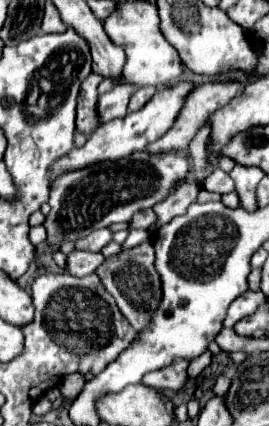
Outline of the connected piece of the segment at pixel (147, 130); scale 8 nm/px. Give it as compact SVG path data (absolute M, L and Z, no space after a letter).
M180 82L174 88L168 90L160 90L156 92L156 96L138 112L128 112L124 118L100 124L100 128L96 128L96 132L92 132L92 136L88 138L88 142L80 148L74 148L68 156L62 156L60 160L56 160L56 164L52 164L52 172L50 172L50 182L56 176L62 176L64 172L74 172L80 168L88 168L92 164L98 162L106 162L106 160L120 160L124 156L130 156L132 152L144 150L150 142L158 140L160 136L164 136L164 132L168 132L168 128L174 124L186 94L194 88L192 82Z

